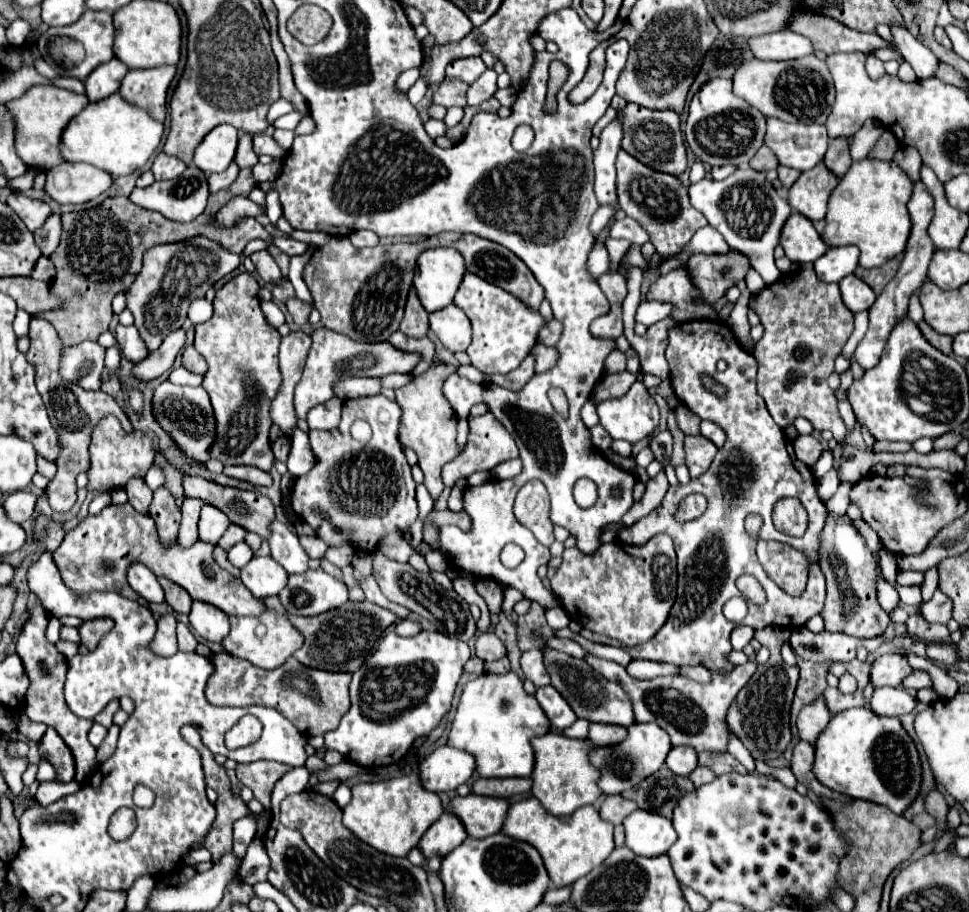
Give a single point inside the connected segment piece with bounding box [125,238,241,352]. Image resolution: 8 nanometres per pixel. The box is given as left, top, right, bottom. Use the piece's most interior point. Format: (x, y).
(173, 275)

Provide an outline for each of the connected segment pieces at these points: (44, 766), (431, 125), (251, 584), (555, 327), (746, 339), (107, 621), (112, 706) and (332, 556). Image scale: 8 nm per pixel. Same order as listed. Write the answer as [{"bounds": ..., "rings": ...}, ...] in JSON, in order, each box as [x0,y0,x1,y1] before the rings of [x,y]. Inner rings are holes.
[{"bounds":[36,759,56,782],"rings":[[[41,759],[36,774],[36,780],[39,782],[56,780],[56,772],[53,770],[53,766],[46,760]]]},{"bounds":[425,118,447,138],"rings":[[[429,118],[429,120],[425,122],[425,130],[427,130],[427,134],[429,134],[431,138],[437,138],[437,136],[445,136],[445,132],[447,132],[447,124],[445,124],[443,120],[435,120],[435,118]]]},{"bounds":[241,556,287,598],"rings":[[[253,556],[241,570],[241,580],[255,598],[269,598],[287,586],[287,572],[271,556]]]},{"bounds":[539,320,563,346],"rings":[[[551,320],[551,322],[543,328],[543,332],[539,332],[539,342],[545,344],[545,346],[557,344],[559,338],[561,338],[561,328],[563,328],[563,324],[561,324],[559,320]]]},{"bounds":[727,280,756,353],"rings":[[[741,280],[737,282],[737,288],[741,291],[741,296],[739,301],[735,302],[727,323],[737,340],[744,344],[748,348],[747,350],[752,353],[756,342],[750,336],[751,326],[747,317],[749,290],[747,290],[747,284],[741,282]]]},{"bounds":[79,618,113,650],"rings":[[[103,618],[103,620],[95,620],[95,622],[83,622],[79,626],[79,636],[81,636],[81,644],[87,646],[87,650],[95,650],[95,646],[99,644],[101,636],[113,626],[111,618]]]},{"bounds":[93,700,119,728],"rings":[[[113,700],[113,702],[109,702],[93,720],[97,722],[97,724],[101,724],[101,726],[105,726],[105,728],[111,728],[113,726],[113,722],[111,722],[111,718],[113,718],[113,714],[119,710],[119,700]]]},{"bounds":[325,546,353,568],"rings":[[[339,546],[339,548],[329,548],[325,558],[335,564],[337,568],[345,568],[351,564],[351,558],[353,558],[353,548],[347,548],[347,546]]]}]

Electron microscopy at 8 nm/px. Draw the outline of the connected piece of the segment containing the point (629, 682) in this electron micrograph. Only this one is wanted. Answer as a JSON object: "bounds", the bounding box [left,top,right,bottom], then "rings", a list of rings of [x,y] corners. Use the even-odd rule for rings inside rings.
{"bounds":[587,646,769,752],"rings":[[[761,646],[757,652],[757,662],[747,662],[745,666],[737,666],[735,672],[731,672],[727,678],[723,678],[717,672],[711,672],[713,680],[711,684],[699,684],[687,676],[675,674],[675,676],[663,676],[663,678],[653,678],[653,680],[637,680],[627,674],[623,666],[617,662],[609,662],[603,658],[595,658],[587,654],[587,662],[595,668],[595,672],[603,674],[605,678],[617,682],[623,686],[627,692],[633,712],[635,712],[635,722],[655,722],[665,732],[671,736],[673,746],[691,746],[697,752],[709,750],[709,752],[723,752],[727,750],[727,730],[725,730],[725,714],[729,704],[735,700],[737,692],[749,682],[753,676],[755,668],[769,658],[769,650]]]}

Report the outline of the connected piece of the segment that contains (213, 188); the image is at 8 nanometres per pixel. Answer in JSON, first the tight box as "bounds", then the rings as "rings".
{"bounds":[209,162,239,194],"rings":[[[233,162],[225,172],[221,172],[221,174],[211,174],[211,176],[209,176],[209,192],[213,194],[213,192],[219,192],[219,190],[227,188],[229,184],[233,184],[233,180],[237,178],[237,174],[239,174],[239,168],[237,168],[235,162]]]}

